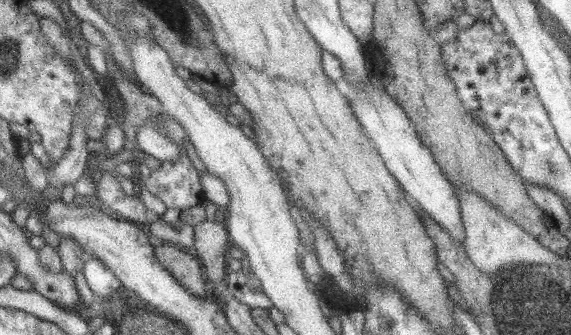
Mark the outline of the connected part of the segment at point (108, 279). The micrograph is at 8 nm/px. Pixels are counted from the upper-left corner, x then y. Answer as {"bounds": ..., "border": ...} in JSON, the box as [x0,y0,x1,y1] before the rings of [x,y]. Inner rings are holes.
{"bounds":[83,257,122,299],"border":[[[97,257],[86,262],[83,272],[96,299],[109,299],[122,286],[117,276]]]}

